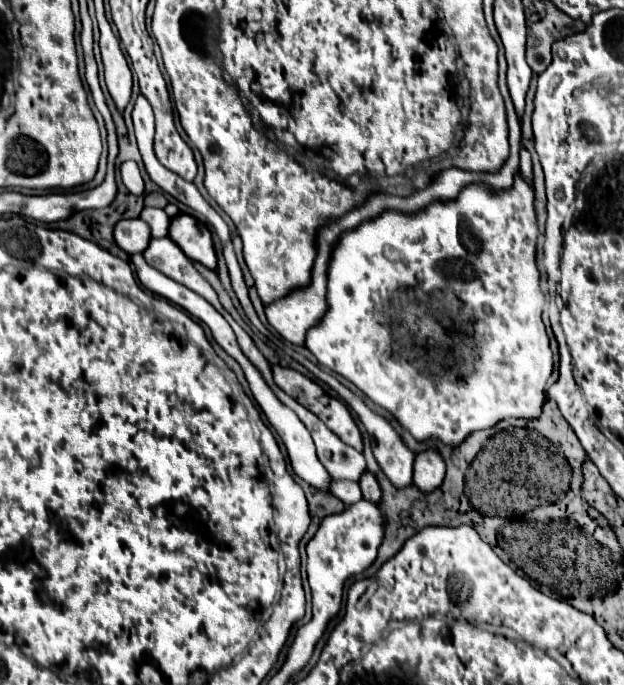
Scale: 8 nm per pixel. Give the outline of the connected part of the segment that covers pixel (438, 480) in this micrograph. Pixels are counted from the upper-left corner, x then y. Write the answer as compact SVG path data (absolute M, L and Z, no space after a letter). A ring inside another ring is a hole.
M426 450L414 460L414 486L422 494L432 494L444 482L444 460L436 450Z

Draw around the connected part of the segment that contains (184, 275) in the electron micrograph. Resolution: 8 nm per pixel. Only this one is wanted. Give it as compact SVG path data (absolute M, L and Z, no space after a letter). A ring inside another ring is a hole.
M168 236L152 238L150 246L144 250L144 258L152 268L160 270L162 274L170 276L172 280L178 280L180 284L186 284L186 288L206 296L206 300L210 300L210 304L220 304L218 296L212 290L212 286L208 284L208 280L194 268L192 260Z

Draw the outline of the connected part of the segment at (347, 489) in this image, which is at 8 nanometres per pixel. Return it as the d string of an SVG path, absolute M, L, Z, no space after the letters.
M332 480L332 494L336 498L340 498L344 504L354 504L358 500L362 500L362 494L360 494L360 488L358 484L342 484L338 480Z

